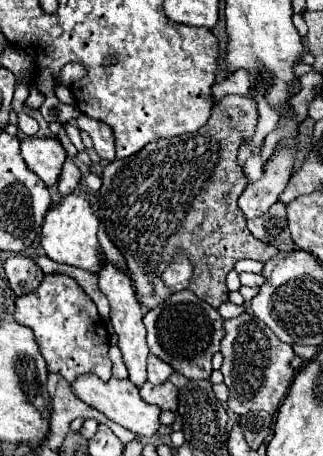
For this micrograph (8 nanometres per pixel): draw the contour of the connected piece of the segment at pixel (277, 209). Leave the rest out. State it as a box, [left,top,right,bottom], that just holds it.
[247,202,295,252]

